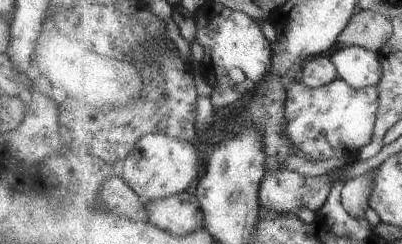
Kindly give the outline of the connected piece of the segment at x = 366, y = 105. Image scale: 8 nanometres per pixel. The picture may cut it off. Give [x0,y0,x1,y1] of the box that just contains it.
[286,78,379,161]

